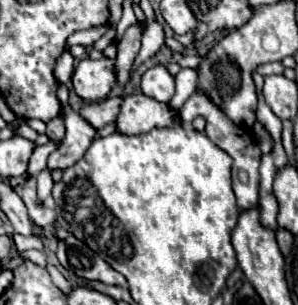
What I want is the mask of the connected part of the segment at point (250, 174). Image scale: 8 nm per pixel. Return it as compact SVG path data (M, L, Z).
M197 89L181 107L179 111L181 119L191 123L191 119L195 119L197 115L201 115L205 119L205 135L225 153L231 155L233 159L233 191L237 197L237 207L241 211L245 209L253 209L253 205L259 203L259 163L261 163L261 149L255 143L253 135L249 129L241 127L241 125L233 125L233 121L229 121L229 117L225 117L225 113L221 113L221 109L217 109L217 105L213 105L213 101L209 101L209 97L205 97L205 93L201 93L201 89Z

